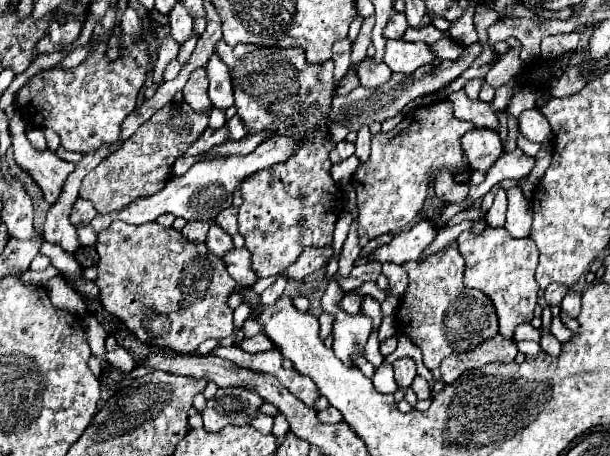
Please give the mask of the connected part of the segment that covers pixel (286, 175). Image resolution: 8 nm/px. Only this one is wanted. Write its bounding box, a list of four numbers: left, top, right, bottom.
[214,40,344,278]

